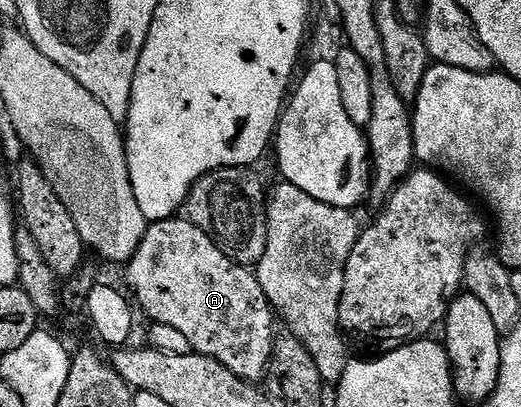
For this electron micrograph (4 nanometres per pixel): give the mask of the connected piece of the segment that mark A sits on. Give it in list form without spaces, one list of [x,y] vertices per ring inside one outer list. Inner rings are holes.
[[[173,216],[165,222],[151,223],[142,236],[142,244],[138,244],[138,252],[134,252],[134,256],[127,262],[126,270],[135,305],[139,309],[141,306],[153,318],[155,325],[182,332],[195,353],[218,360],[218,364],[230,368],[230,372],[242,380],[256,384],[267,375],[274,341],[272,305],[262,292],[255,273],[231,262],[216,247],[212,237],[199,230],[194,223],[180,216]]]

